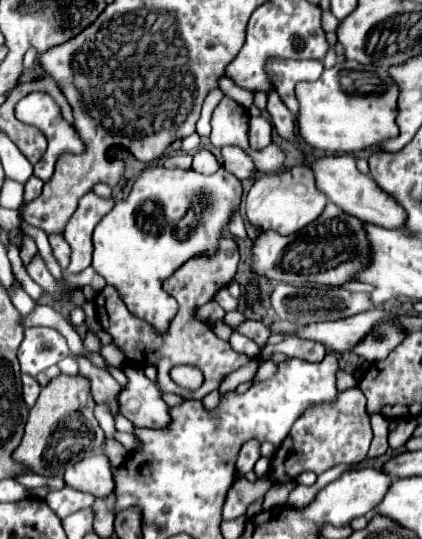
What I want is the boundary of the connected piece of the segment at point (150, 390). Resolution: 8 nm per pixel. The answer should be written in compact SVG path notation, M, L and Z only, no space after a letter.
M128 364L124 372L130 382L120 392L120 414L126 416L136 428L166 430L172 416L168 404L158 392L158 386L144 376L144 368Z

